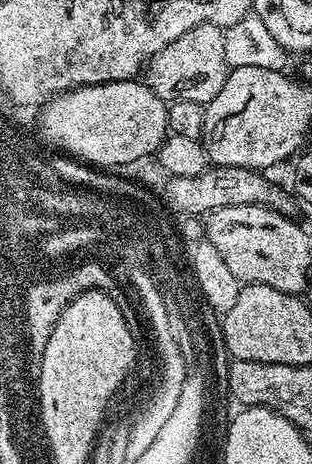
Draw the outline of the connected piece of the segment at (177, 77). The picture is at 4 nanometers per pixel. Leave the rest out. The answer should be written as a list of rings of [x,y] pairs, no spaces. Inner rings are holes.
[[[203,23],[160,50],[145,66],[144,82],[160,98],[181,97],[186,101],[206,104],[212,100],[212,96],[203,95],[203,87],[208,87],[215,94],[220,84],[226,81],[229,70],[224,61],[224,36],[221,28]]]

